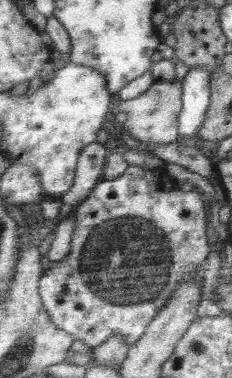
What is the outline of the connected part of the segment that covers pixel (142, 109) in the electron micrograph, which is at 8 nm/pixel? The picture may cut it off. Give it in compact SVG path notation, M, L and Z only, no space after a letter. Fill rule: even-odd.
M157 80L145 93L134 96L131 100L120 100L120 110L127 113L124 130L144 144L173 143L179 133L178 119L183 105L181 101L183 86L180 80Z

